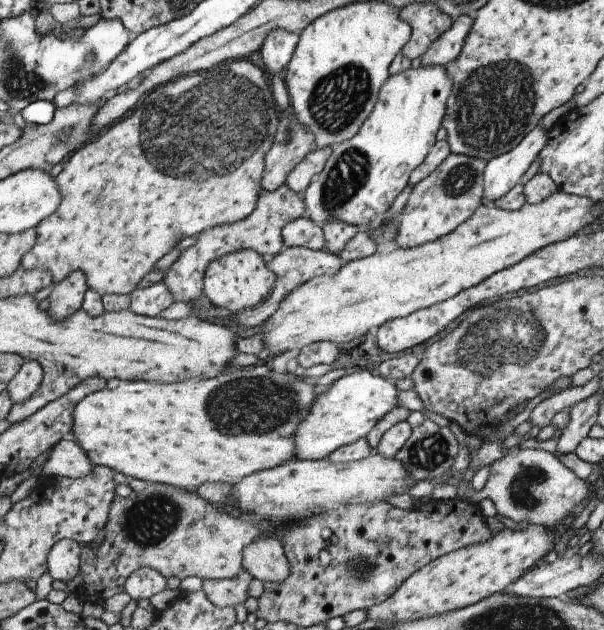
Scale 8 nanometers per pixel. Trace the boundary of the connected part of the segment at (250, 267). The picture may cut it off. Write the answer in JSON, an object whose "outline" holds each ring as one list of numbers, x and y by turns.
{"outline":[[238,250,234,254,222,256,212,262,205,273,203,295,210,304,229,313,257,308,260,302,266,302,273,290,276,276,267,268,263,256,254,250]]}

